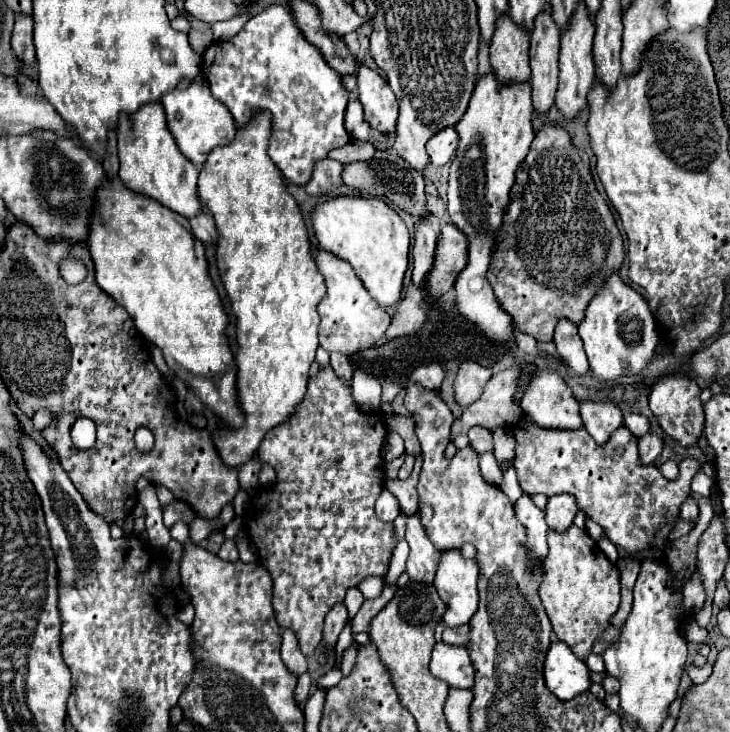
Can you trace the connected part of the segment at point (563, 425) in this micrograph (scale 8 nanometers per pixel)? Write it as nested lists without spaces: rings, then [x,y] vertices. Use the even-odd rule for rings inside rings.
[[[550,369],[534,371],[524,389],[520,407],[528,417],[532,417],[538,425],[542,425],[546,429],[580,429],[582,427],[578,401],[574,399],[572,389],[564,383],[564,379],[558,371],[550,371]]]

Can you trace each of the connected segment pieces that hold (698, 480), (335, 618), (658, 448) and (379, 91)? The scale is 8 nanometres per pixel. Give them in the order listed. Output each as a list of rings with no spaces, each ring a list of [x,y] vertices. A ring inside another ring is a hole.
[[[702,471],[692,479],[692,491],[694,493],[700,493],[702,497],[710,497],[712,485],[714,485],[714,479],[708,477],[708,475],[704,475]]]
[[[336,603],[330,613],[326,615],[326,623],[324,623],[324,641],[328,643],[328,649],[332,649],[336,645],[336,639],[340,635],[340,631],[344,629],[348,621],[348,609],[344,603]]]
[[[648,433],[648,435],[640,437],[640,441],[638,441],[638,451],[640,451],[642,463],[648,463],[648,465],[654,463],[656,457],[662,453],[662,447],[664,447],[664,443],[662,443],[662,439],[660,439],[658,435]]]
[[[366,65],[358,67],[358,99],[364,107],[364,119],[382,135],[394,135],[398,101],[390,85]]]

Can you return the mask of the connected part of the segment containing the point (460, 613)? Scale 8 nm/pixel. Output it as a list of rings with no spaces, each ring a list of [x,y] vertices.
[[[442,551],[434,585],[440,599],[446,603],[442,621],[446,627],[468,625],[478,609],[478,565],[474,559],[464,559],[460,551]]]

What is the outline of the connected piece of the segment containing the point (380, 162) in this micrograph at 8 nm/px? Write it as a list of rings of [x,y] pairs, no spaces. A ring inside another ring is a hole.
[[[376,149],[372,159],[344,165],[342,181],[350,189],[354,189],[356,193],[380,197],[386,203],[390,203],[392,207],[398,207],[400,211],[404,211],[416,219],[430,215],[426,211],[426,201],[424,201],[424,177],[422,177],[422,173],[418,173],[412,165],[408,165],[394,149],[388,149],[388,151]]]

